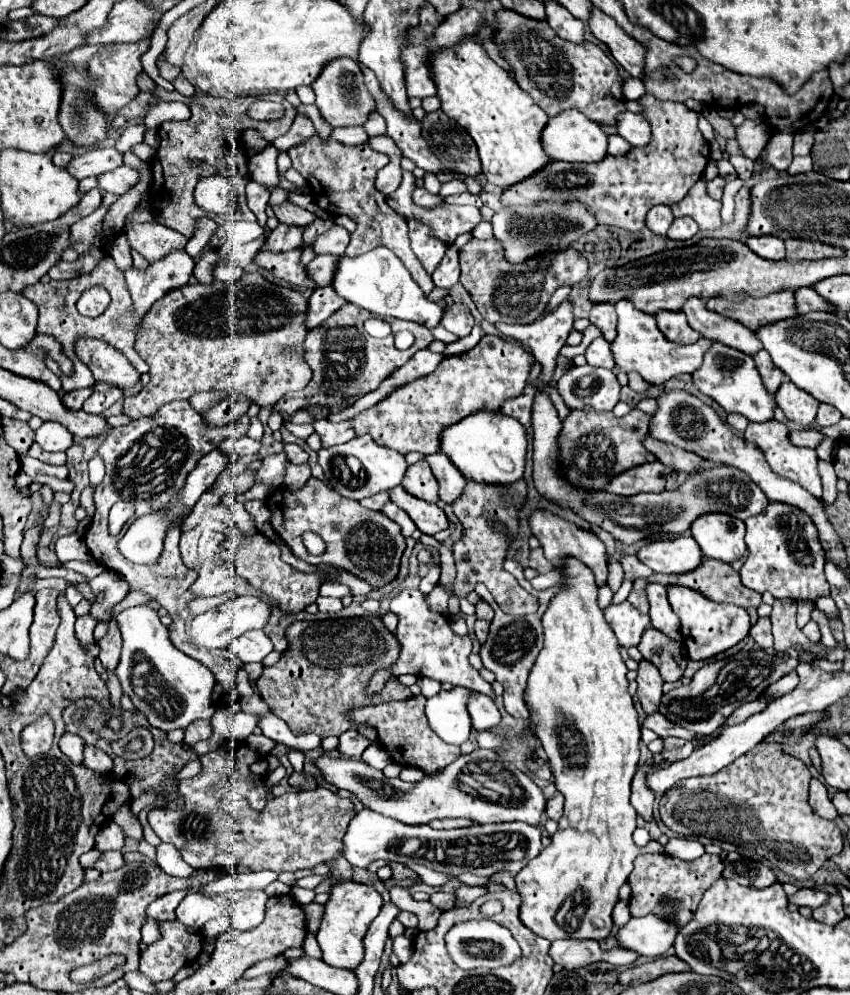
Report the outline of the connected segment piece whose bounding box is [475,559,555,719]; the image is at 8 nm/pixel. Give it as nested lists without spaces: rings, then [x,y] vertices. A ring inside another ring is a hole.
[[[507,559],[505,561],[505,569],[519,581],[521,587],[525,587],[529,593],[533,593],[537,599],[539,599],[539,609],[537,613],[533,615],[527,615],[527,617],[511,617],[511,615],[505,615],[499,605],[495,605],[495,599],[493,595],[489,593],[489,589],[479,583],[475,587],[475,591],[479,593],[479,597],[483,601],[487,601],[493,611],[495,611],[495,617],[491,621],[491,629],[489,629],[489,635],[485,639],[485,643],[481,645],[481,661],[483,661],[483,667],[493,671],[495,673],[495,679],[505,687],[505,693],[503,693],[503,701],[505,701],[505,711],[513,717],[523,717],[527,719],[529,717],[529,711],[525,707],[525,701],[523,701],[523,691],[525,691],[525,685],[527,685],[527,675],[535,663],[535,657],[539,655],[541,647],[543,647],[543,627],[541,627],[541,615],[545,613],[547,609],[547,603],[549,599],[555,595],[555,589],[545,589],[545,591],[537,591],[529,585],[529,581],[523,577],[523,567],[517,563],[517,561],[511,561]]]

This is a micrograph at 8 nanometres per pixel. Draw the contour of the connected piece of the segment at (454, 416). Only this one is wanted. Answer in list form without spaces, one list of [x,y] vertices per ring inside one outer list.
[[[485,335],[471,351],[445,357],[433,373],[397,387],[375,407],[349,419],[349,423],[357,435],[369,433],[379,445],[391,447],[401,455],[407,455],[409,451],[421,455],[437,453],[441,451],[439,433],[445,427],[459,423],[463,417],[479,409],[495,411],[505,399],[521,395],[529,379],[531,363],[533,355],[525,351],[521,343],[511,343],[497,335]]]

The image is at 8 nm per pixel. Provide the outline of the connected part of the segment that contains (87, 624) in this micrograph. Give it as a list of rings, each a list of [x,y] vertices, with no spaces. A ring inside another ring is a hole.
[[[91,613],[87,615],[81,615],[77,617],[77,623],[75,623],[75,631],[77,631],[77,637],[81,639],[81,643],[93,643],[93,629],[95,629],[97,621]]]

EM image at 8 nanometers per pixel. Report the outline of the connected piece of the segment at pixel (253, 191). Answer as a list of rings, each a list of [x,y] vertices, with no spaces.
[[[251,179],[247,183],[247,203],[249,203],[249,209],[257,215],[261,227],[265,229],[265,235],[263,237],[267,237],[267,233],[269,233],[267,231],[267,225],[265,225],[265,221],[267,221],[265,209],[267,209],[267,203],[269,203],[269,191],[267,191],[267,187]]]

